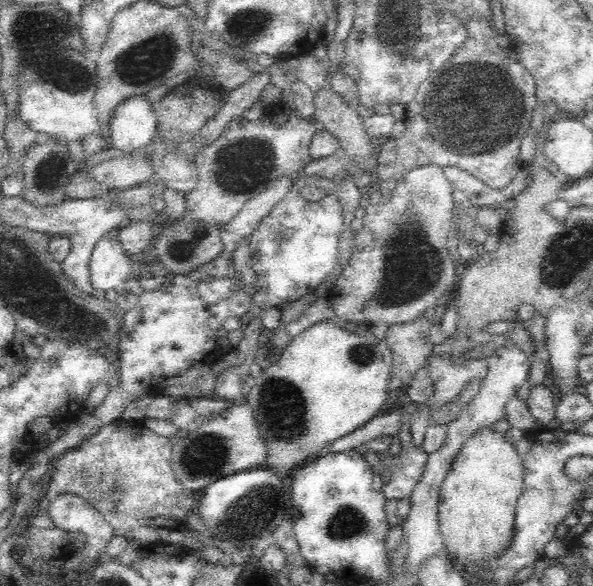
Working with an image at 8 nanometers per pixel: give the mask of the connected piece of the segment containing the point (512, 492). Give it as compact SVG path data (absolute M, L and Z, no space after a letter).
M479 430L465 442L439 494L439 530L443 546L459 564L465 568L489 568L491 560L513 544L517 498L523 494L523 482L525 468L509 438L495 430Z

